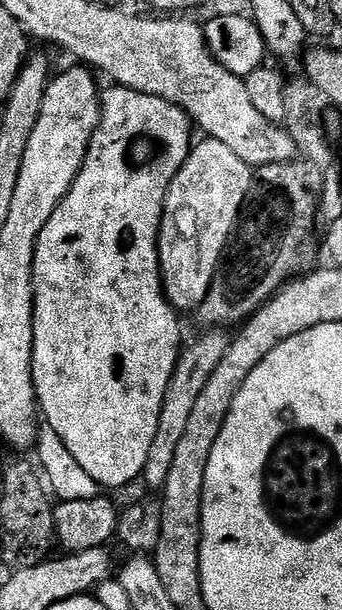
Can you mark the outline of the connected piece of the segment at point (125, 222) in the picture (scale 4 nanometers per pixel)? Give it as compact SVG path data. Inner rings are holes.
M116 85L110 86L110 91L106 90L101 96L101 120L95 129L95 133L89 142L87 149L87 157L83 161L83 165L79 169L79 173L75 177L75 181L71 185L71 189L63 197L63 201L55 209L55 213L51 213L51 219L47 221L47 225L43 225L43 231L37 235L37 248L33 251L33 384L35 385L35 402L39 408L40 414L43 416L44 422L51 429L55 429L55 433L59 437L59 441L63 441L63 445L67 445L67 453L71 453L71 457L75 461L79 461L79 465L83 465L83 469L87 469L87 473L92 479L97 482L98 488L105 489L105 487L125 487L128 483L133 483L142 478L145 466L147 465L147 453L151 453L151 441L155 441L155 429L159 429L159 413L163 409L163 397L167 393L167 385L173 376L173 370L177 364L177 357L182 350L183 342L181 343L181 327L177 324L179 319L178 312L174 311L169 305L168 299L163 294L163 280L159 270L159 240L161 235L161 219L163 223L163 216L165 215L165 197L167 194L167 175L161 171L152 171L149 167L141 167L138 171L132 171L129 168L129 146L132 145L136 139L141 139L144 135L150 135L157 143L165 143L165 151L169 155L173 155L174 168L179 168L185 164L185 159L190 153L191 142L189 143L189 127L191 128L191 120L182 107L177 104L167 101L163 97L155 97L147 93L139 93L132 91L126 87L119 87Z

